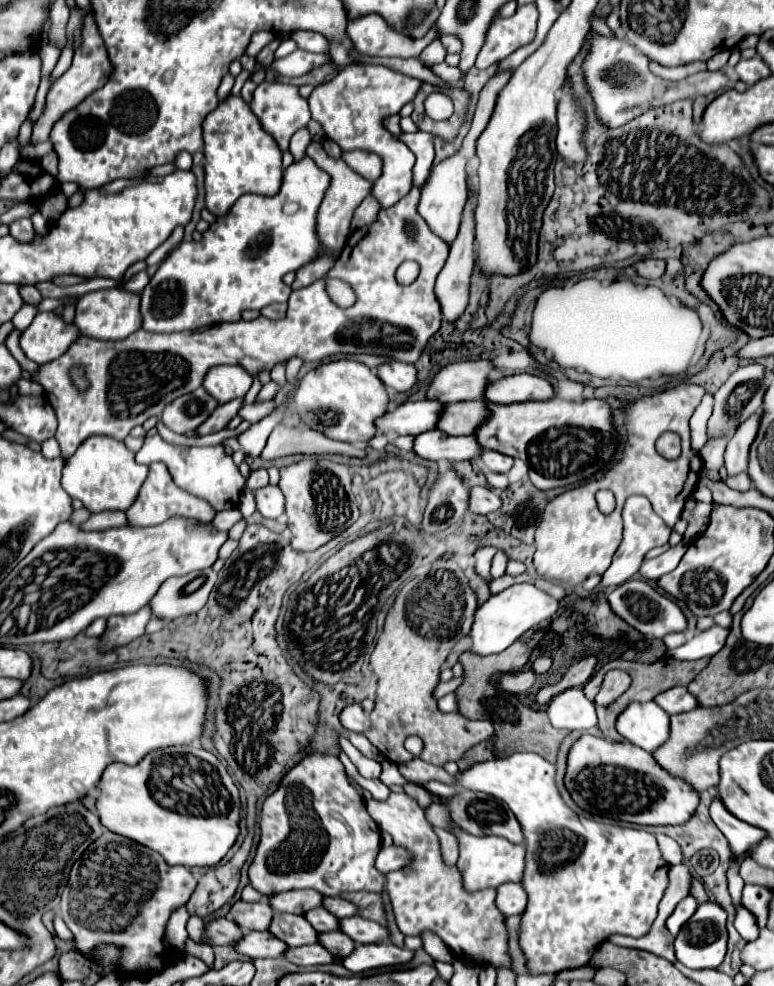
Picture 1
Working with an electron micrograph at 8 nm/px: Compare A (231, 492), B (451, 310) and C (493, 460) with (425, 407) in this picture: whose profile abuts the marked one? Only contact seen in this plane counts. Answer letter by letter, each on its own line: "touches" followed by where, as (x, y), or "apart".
A: apart
B: apart
C: apart

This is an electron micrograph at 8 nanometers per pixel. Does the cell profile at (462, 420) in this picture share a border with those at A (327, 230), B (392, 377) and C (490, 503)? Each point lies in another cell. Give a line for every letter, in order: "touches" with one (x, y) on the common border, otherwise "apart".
A: apart
B: apart
C: apart

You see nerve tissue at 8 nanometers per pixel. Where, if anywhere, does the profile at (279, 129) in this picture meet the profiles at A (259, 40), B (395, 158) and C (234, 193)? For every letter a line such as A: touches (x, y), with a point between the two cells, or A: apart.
A: apart
B: touches (309, 108)
C: touches (263, 128)

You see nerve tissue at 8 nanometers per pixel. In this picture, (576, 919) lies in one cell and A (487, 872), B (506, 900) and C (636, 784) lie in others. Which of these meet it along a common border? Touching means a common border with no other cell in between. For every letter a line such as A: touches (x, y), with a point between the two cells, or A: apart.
A: touches (524, 862)
B: touches (526, 896)
C: touches (602, 818)

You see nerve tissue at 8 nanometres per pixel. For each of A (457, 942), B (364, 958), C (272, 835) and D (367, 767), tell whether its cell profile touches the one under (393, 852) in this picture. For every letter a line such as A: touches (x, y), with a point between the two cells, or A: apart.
A: touches (409, 864)
B: apart
C: touches (375, 864)
D: apart

